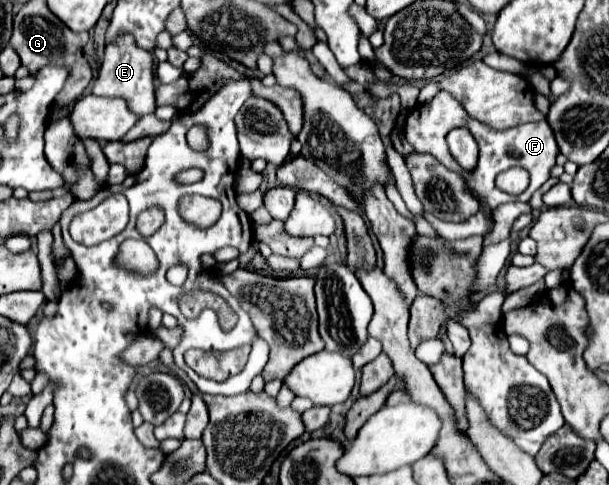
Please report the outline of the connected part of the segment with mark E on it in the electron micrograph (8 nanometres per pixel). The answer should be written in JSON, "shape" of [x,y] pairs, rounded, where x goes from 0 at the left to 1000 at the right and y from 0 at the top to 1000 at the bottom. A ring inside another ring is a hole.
{"shape":[[[199,68],[192,72],[169,109],[169,130],[163,142],[163,155],[149,179],[149,192],[159,200],[199,200],[209,208],[212,225],[225,233],[228,241],[245,237],[258,225],[255,212],[255,155],[251,155],[251,109],[225,97],[218,72]]]}

